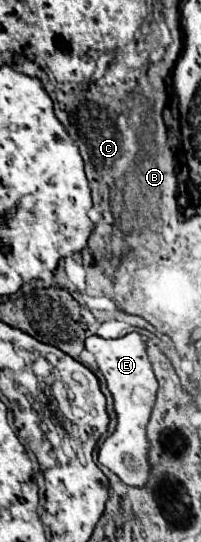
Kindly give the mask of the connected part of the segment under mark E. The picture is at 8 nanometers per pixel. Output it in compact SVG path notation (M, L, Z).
M131 331L119 339L103 339L99 335L91 335L85 339L85 347L95 355L97 367L107 379L107 389L113 395L117 411L117 429L99 447L99 463L111 469L125 485L145 487L151 473L147 455L151 445L145 427L149 423L157 393L157 379L147 357L147 343L141 333Z

